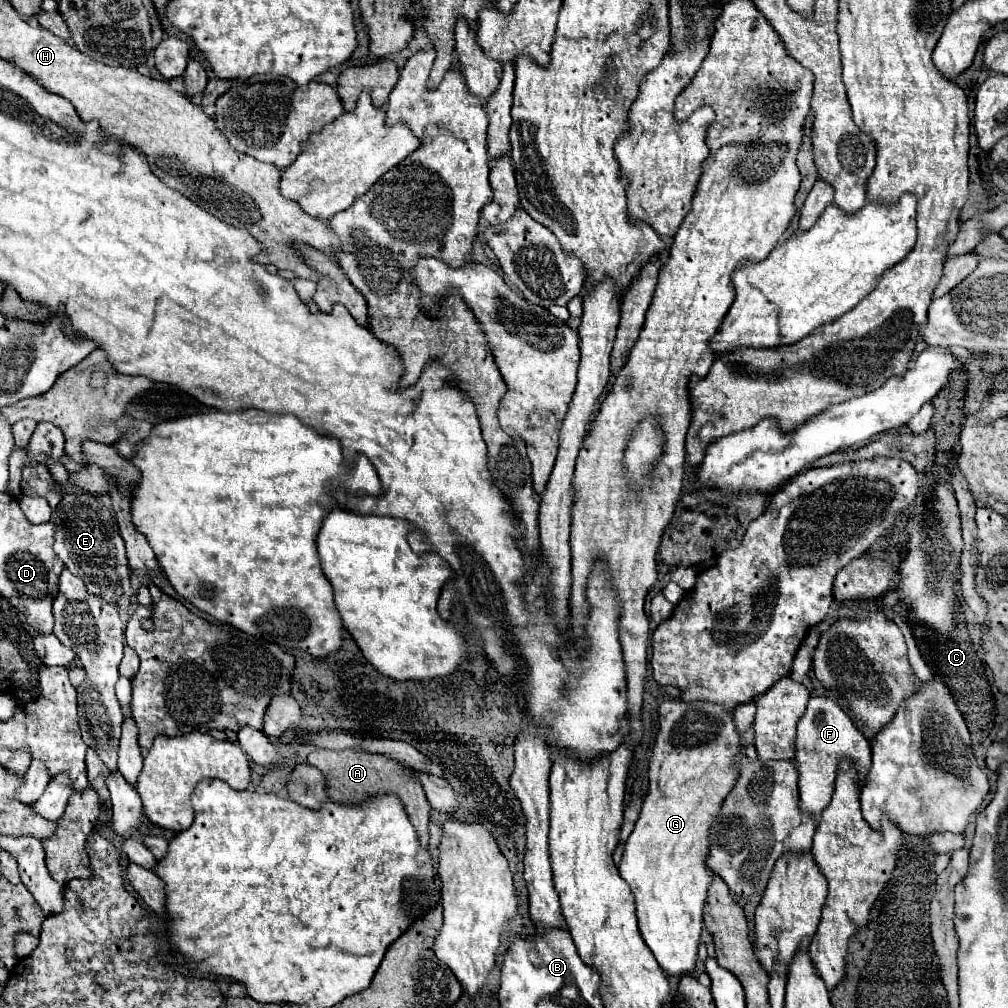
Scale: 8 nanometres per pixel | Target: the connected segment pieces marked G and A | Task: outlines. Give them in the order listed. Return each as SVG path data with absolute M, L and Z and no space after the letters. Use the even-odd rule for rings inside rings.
M665 700L659 706L659 726L661 728L649 764L649 792L645 796L639 820L635 822L635 830L627 838L619 874L635 896L639 932L653 952L655 960L669 976L685 976L693 972L697 964L697 948L703 930L703 908L713 874L705 864L709 826L713 822L713 816L717 816L723 798L729 794L737 780L733 758L743 748L731 720L731 712L723 710L717 704L687 704L681 700Z
M315 750L307 758L307 762L325 774L327 794L333 802L353 804L353 802L363 800L365 796L371 796L371 794L395 792L401 798L413 826L417 828L421 844L427 846L427 840L429 840L427 822L429 822L431 806L425 798L425 792L421 790L421 784L419 784L415 772L409 766L405 766L393 758L387 758L383 754L373 754L367 750Z

